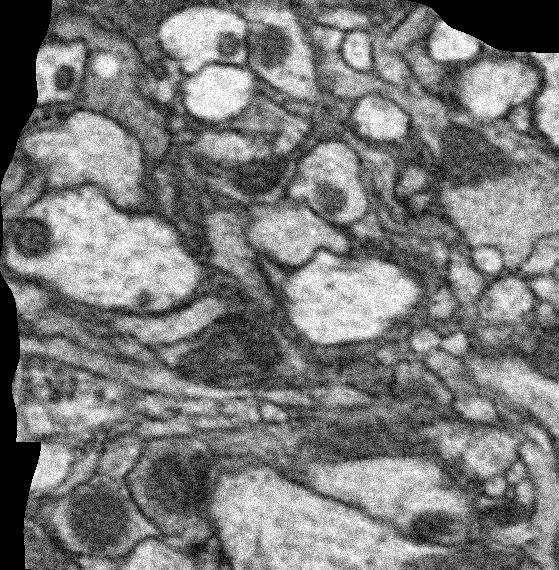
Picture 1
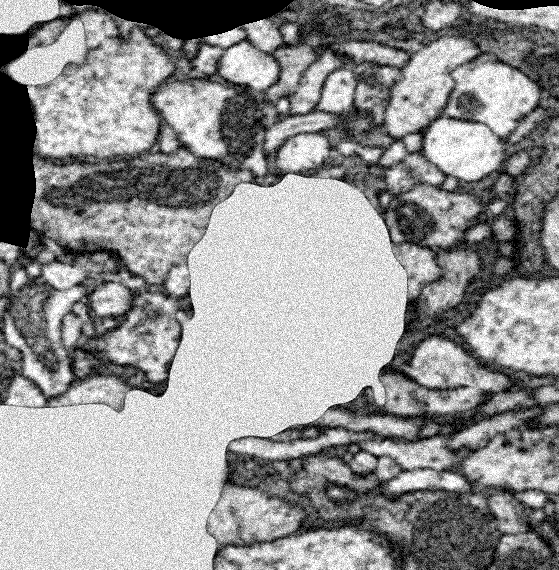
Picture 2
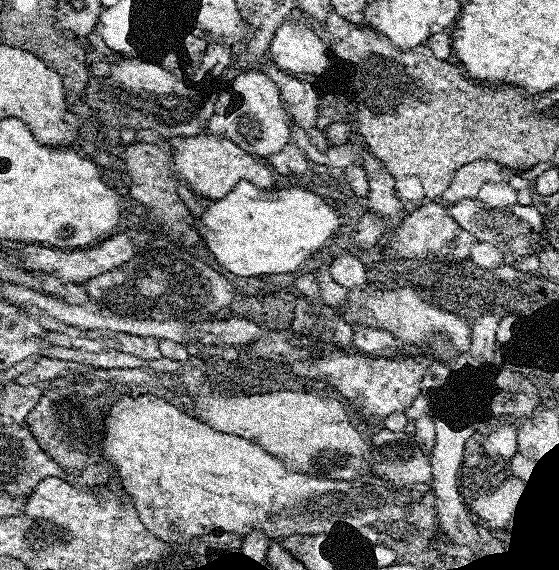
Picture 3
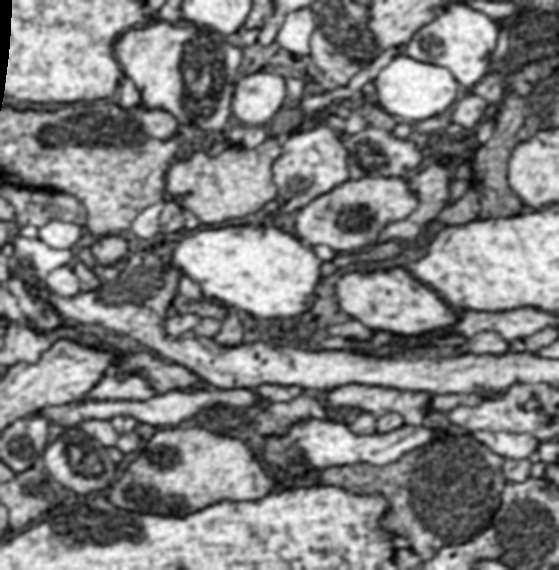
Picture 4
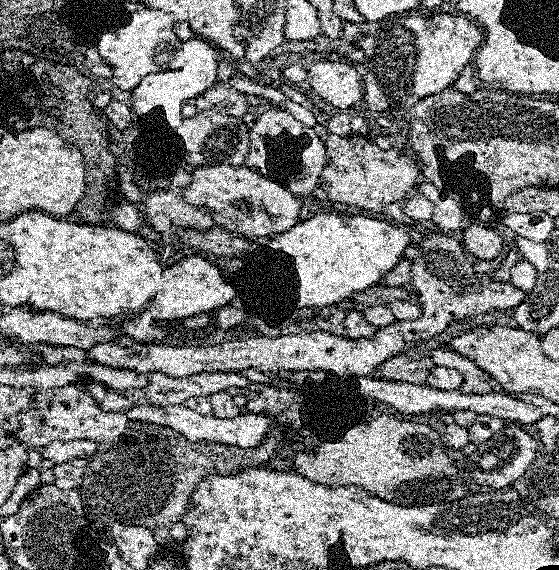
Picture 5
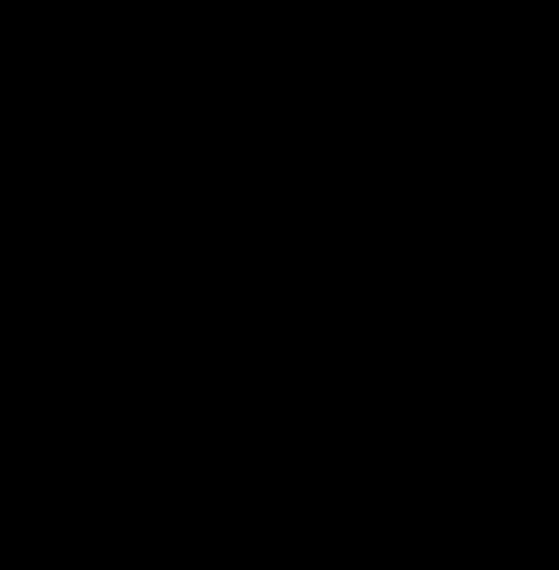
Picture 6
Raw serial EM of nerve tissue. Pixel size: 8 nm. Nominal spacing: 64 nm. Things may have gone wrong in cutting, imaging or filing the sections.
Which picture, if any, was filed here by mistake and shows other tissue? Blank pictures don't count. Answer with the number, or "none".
none

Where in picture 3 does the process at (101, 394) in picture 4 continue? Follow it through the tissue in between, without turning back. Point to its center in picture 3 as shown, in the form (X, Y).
(367, 339)

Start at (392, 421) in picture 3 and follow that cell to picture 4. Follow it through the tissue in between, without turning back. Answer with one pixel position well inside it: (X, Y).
(127, 442)

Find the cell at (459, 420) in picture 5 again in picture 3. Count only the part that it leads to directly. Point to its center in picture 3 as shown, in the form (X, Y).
(420, 408)

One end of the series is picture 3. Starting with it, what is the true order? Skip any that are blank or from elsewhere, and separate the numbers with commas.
3, 1, 2, 5, 4

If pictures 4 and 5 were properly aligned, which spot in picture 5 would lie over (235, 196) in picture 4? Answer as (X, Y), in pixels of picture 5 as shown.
(358, 183)

